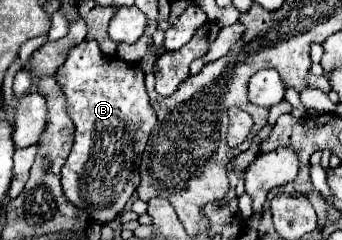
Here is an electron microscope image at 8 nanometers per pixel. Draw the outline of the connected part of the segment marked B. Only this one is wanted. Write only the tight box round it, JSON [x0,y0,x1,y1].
[54,41,156,223]

